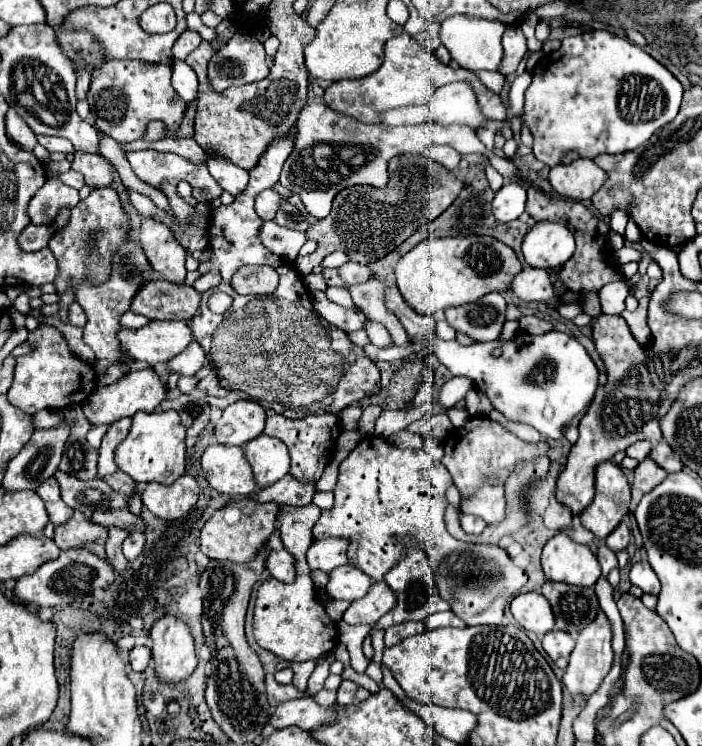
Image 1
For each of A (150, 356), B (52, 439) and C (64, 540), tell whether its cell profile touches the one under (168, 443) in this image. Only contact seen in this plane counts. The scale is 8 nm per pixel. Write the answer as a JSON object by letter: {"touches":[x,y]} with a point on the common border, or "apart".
{"A":"apart","B":"apart","C":"apart"}

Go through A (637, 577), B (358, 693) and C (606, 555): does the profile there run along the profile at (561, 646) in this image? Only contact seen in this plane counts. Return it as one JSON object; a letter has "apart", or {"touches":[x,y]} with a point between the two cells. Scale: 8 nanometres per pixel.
{"A":"apart","B":"apart","C":"apart"}

